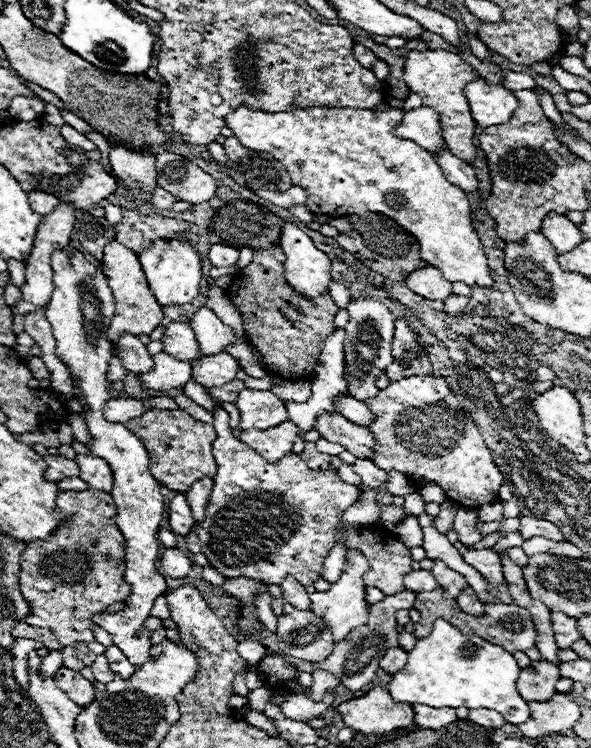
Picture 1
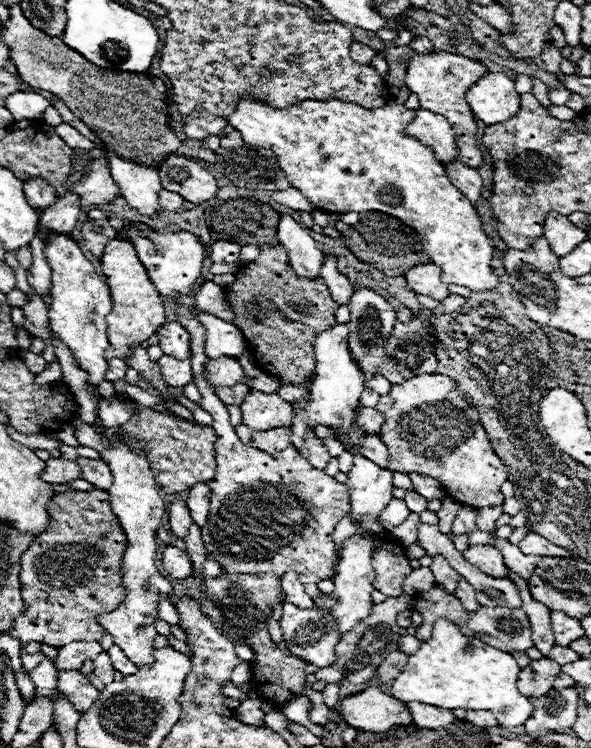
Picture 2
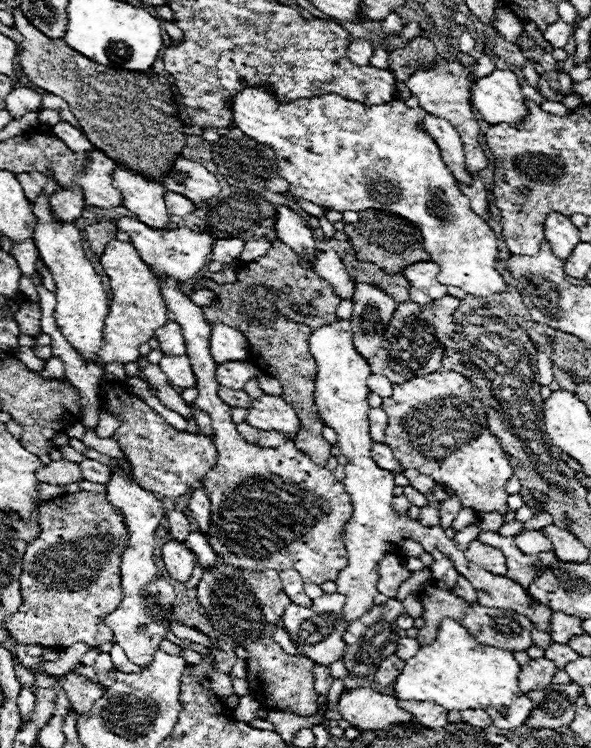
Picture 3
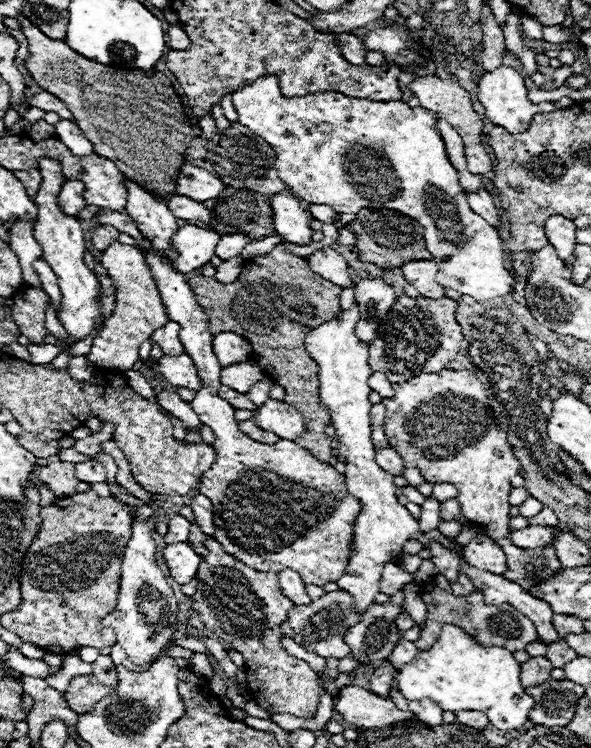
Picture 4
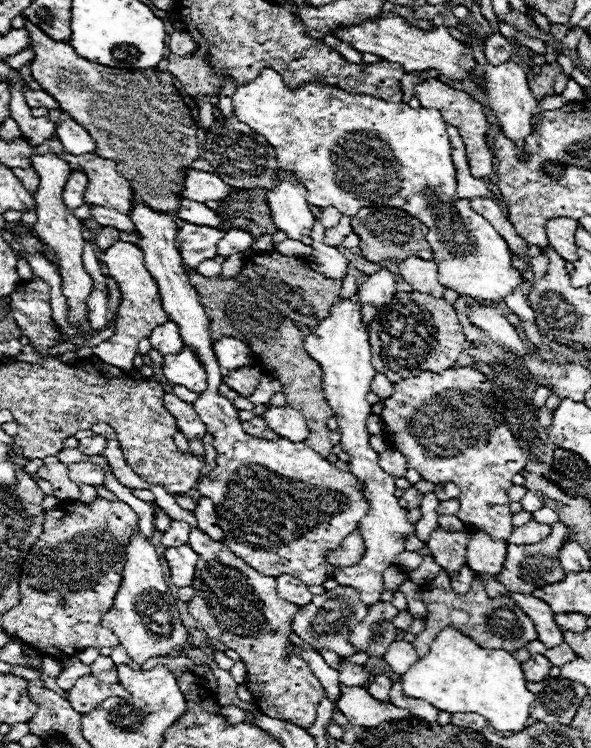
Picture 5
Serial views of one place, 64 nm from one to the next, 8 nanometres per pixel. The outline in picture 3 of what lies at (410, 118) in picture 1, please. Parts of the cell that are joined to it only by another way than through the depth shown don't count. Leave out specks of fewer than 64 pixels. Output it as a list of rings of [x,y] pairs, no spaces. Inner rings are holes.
[[[426,114],[418,122],[418,128],[426,128],[426,132],[430,132],[430,136],[434,136],[434,142],[438,144],[438,148],[442,152],[442,160],[446,160],[446,164],[450,164],[450,170],[454,172],[456,180],[470,182],[470,176],[464,166],[462,142],[460,142],[456,128],[448,120],[438,118],[434,114]]]

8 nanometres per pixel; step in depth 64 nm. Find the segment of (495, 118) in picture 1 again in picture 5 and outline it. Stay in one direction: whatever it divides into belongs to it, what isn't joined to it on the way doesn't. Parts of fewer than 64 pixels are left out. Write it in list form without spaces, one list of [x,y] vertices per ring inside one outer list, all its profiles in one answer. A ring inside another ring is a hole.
[[[504,62],[500,66],[486,66],[486,74],[484,74],[484,96],[486,96],[486,104],[488,108],[496,114],[498,124],[502,126],[504,134],[514,140],[518,146],[524,144],[524,138],[530,134],[530,124],[532,124],[532,116],[534,110],[538,108],[538,102],[534,100],[530,88],[528,88],[528,78],[526,72],[514,64],[514,62]]]

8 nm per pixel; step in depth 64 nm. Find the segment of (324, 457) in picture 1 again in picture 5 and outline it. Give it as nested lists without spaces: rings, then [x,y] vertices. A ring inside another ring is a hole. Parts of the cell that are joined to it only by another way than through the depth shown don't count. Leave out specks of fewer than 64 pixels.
[[[274,250],[270,256],[262,256],[262,268],[242,268],[242,272],[230,280],[204,278],[192,272],[190,284],[198,292],[198,300],[210,318],[212,342],[220,340],[220,336],[234,336],[246,342],[256,354],[256,360],[274,372],[270,376],[284,386],[286,404],[306,418],[310,436],[304,444],[310,444],[314,452],[328,458],[332,444],[328,440],[330,432],[326,422],[332,416],[332,408],[322,394],[322,368],[304,350],[304,338],[330,316],[330,308],[340,300],[342,282],[314,272],[304,258],[282,256]]]

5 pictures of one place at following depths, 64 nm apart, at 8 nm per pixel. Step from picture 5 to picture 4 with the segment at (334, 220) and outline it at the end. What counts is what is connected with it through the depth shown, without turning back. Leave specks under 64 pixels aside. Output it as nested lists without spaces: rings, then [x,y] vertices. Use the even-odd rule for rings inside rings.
[[[308,204],[308,212],[320,222],[334,222],[334,210],[324,204]]]

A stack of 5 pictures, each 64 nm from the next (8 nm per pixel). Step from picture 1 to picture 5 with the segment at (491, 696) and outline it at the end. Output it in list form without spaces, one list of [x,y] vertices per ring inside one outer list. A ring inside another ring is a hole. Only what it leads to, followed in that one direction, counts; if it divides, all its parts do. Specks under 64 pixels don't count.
[[[452,626],[444,628],[430,644],[430,652],[418,658],[406,674],[400,676],[402,690],[410,698],[422,698],[438,710],[476,712],[488,718],[488,724],[500,732],[520,732],[530,718],[534,694],[526,690],[520,662],[506,650],[480,648],[474,640]]]

